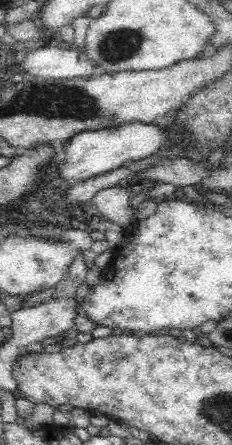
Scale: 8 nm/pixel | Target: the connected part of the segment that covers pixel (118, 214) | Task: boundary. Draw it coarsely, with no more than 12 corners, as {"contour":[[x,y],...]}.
{"contour":[[126,185],[91,200],[106,220],[125,230],[136,221]]}

